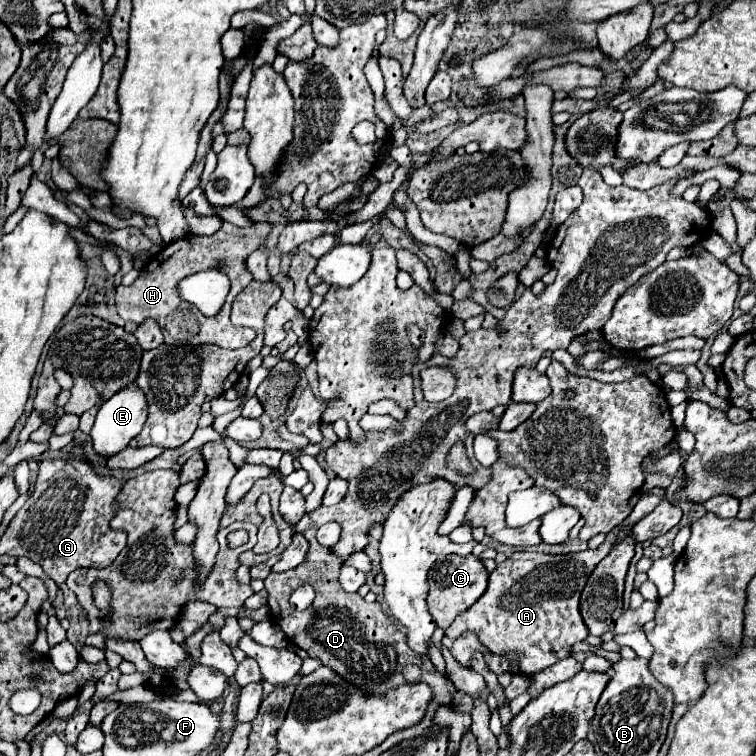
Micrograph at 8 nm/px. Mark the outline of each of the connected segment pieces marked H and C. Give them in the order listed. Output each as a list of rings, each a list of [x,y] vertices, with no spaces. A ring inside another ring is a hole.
[[[228,221],[222,223],[222,227],[212,233],[212,235],[184,235],[168,245],[164,245],[142,269],[140,277],[130,285],[124,287],[120,285],[116,289],[116,311],[124,321],[134,321],[142,323],[144,319],[152,317],[158,321],[162,333],[164,333],[164,343],[186,343],[186,345],[200,345],[200,343],[214,343],[218,347],[226,349],[238,349],[248,345],[254,337],[256,331],[248,327],[234,327],[230,323],[230,305],[234,297],[252,281],[252,275],[246,271],[244,261],[250,253],[260,249],[260,245],[266,241],[266,237],[272,231],[272,223],[256,223],[252,229],[240,229]],[[206,269],[222,269],[232,281],[228,299],[224,303],[224,309],[220,309],[220,315],[214,315],[208,319],[206,315],[200,315],[196,307],[190,303],[184,303],[180,299],[180,289],[178,283],[180,279],[194,275],[198,271]]]
[[[446,555],[444,559],[438,559],[432,565],[432,571],[428,573],[428,611],[434,617],[436,625],[440,629],[448,629],[448,625],[452,625],[452,621],[456,619],[456,615],[464,613],[470,605],[476,603],[476,599],[486,591],[488,585],[488,571],[482,565],[482,561],[474,555]]]

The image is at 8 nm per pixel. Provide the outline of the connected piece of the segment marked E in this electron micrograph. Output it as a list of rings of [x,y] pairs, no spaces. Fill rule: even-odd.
[[[132,381],[128,383],[128,387],[122,387],[118,393],[114,393],[110,399],[106,399],[96,415],[96,423],[92,427],[92,443],[96,453],[100,453],[102,457],[112,457],[118,451],[122,451],[132,437],[136,437],[142,427],[144,427],[144,419],[148,417],[148,403],[140,391],[140,387]]]

